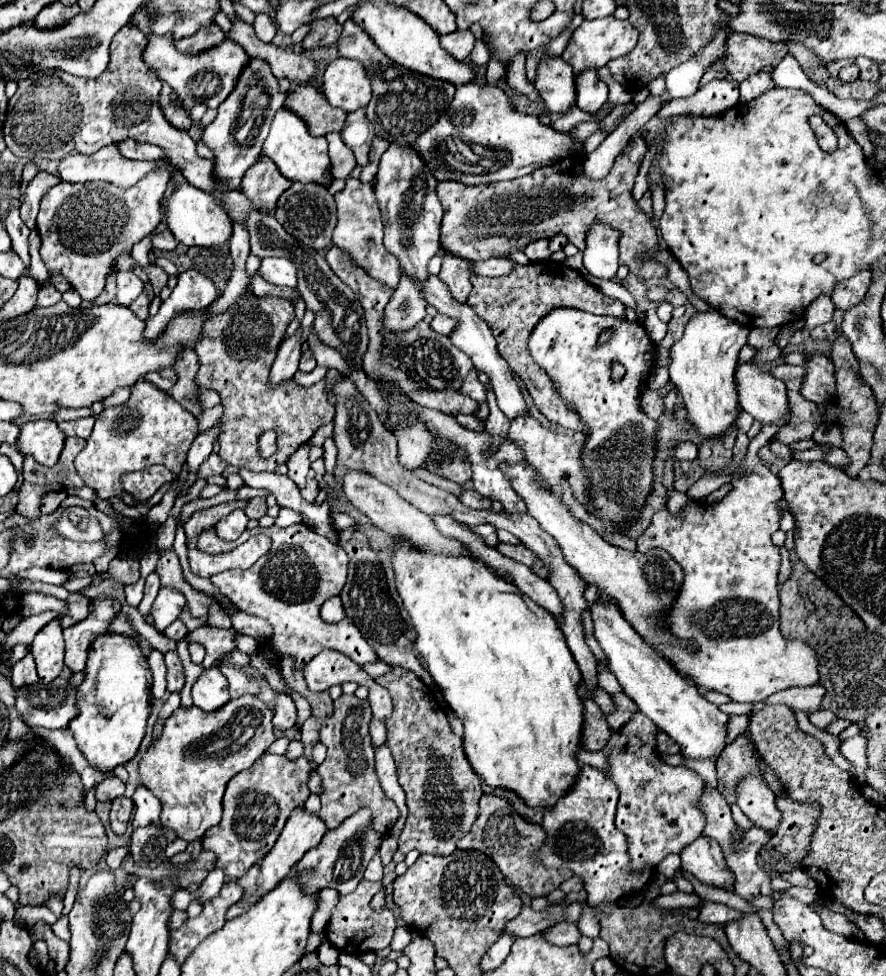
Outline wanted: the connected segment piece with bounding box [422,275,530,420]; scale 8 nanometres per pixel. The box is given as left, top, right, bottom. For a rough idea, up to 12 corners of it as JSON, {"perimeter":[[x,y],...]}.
{"perimeter":[[438,275],[422,286],[428,304],[456,320],[450,340],[488,374],[498,408],[528,416],[526,400],[490,326],[450,294]]}

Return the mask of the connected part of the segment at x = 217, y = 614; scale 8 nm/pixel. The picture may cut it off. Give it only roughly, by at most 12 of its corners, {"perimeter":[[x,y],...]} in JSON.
{"perimeter":[[212,608],[208,624],[230,628],[230,616],[220,608]]}

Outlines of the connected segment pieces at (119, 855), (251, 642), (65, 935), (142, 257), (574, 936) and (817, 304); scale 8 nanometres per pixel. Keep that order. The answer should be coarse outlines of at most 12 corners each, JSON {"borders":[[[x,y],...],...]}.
{"borders":[[[130,842],[121,849],[108,850],[106,863],[117,869],[129,852]],[[236,632],[237,649],[249,655],[256,652],[258,642],[254,638]],[[63,915],[52,930],[60,939],[70,941],[68,917]],[[166,216],[149,235],[131,250],[131,256],[142,265],[150,265],[152,238],[167,229]],[[558,922],[540,932],[556,946],[576,944],[580,930],[572,922]],[[820,296],[804,314],[804,332],[832,320],[830,296]]]}

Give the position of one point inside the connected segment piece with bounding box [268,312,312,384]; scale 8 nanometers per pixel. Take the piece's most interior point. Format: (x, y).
(286, 363)

